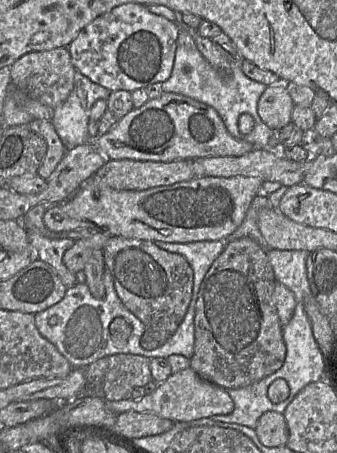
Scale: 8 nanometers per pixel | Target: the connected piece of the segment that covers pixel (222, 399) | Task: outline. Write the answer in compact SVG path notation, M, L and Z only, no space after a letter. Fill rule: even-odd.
M191 367L171 375L159 383L155 391L139 400L105 401L106 407L118 415L126 411L151 413L173 422L185 422L214 415L230 414L234 403L226 389L202 379Z

